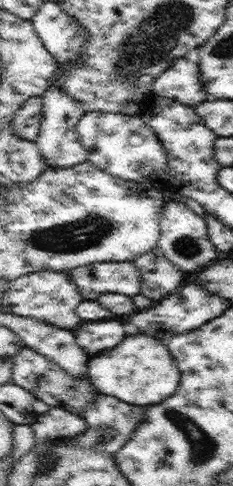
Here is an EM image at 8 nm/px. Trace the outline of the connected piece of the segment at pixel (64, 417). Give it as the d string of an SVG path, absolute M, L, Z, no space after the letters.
M52 407L49 413L40 416L32 426L37 432L37 449L54 439L77 437L90 428L84 417L59 407Z

